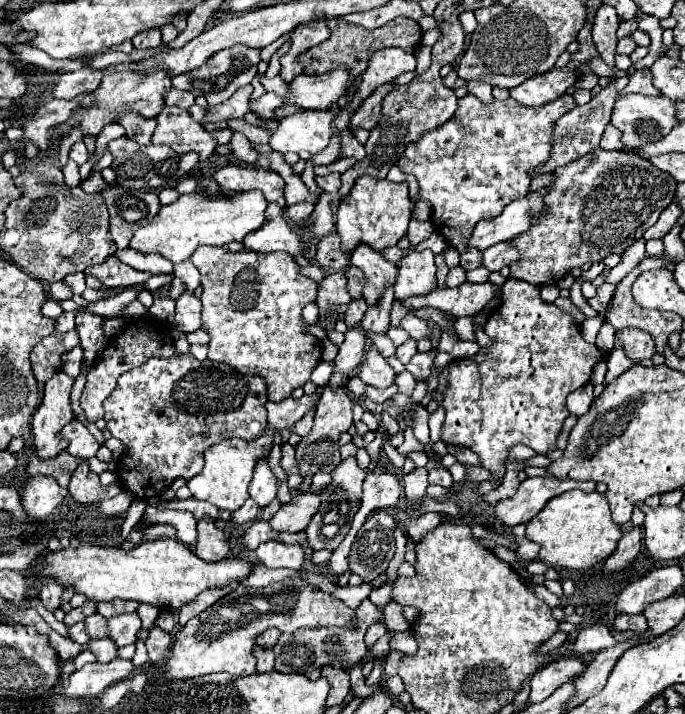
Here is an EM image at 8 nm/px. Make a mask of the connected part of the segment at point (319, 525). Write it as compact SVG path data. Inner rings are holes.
M348 457L342 459L342 463L336 465L336 469L332 471L332 483L328 487L324 487L324 491L320 493L322 505L318 509L318 513L314 513L306 535L310 535L310 549L320 551L320 549L336 549L340 545L340 541L346 537L350 525L352 525L352 517L354 513L360 509L360 499L362 499L362 481L366 477L368 471L358 467L356 457Z

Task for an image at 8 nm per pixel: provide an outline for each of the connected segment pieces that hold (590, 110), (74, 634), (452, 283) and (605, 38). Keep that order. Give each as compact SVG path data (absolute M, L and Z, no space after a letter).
M616 77L608 79L608 85L590 99L590 103L586 105L576 105L572 111L568 111L566 115L562 115L558 119L558 133L566 133L566 137L562 137L562 141L554 141L554 149L550 159L546 161L544 167L536 169L534 175L546 173L546 171L554 171L556 167L564 167L572 161L576 161L578 157L584 157L586 153L592 153L596 149L600 149L600 139L602 133L606 129L606 125L610 123L610 109L614 105L614 97L616 97Z
M76 623L76 625L72 625L72 627L68 627L68 633L70 633L70 639L72 641L76 641L76 643L80 643L80 645L84 645L84 643L88 643L88 635L86 635L86 631L84 631L84 625L82 623Z
M458 265L458 267L450 267L448 271L448 277L446 277L446 285L448 287L458 287L466 281L466 271Z
M602 5L594 17L594 27L592 27L592 39L594 45L600 53L600 57L604 59L604 63L608 67L614 67L614 55L616 55L616 29L618 29L618 17L616 17L616 9Z

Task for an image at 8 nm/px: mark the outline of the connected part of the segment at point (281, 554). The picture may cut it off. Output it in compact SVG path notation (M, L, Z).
M268 541L256 549L256 555L266 567L272 569L302 569L304 565L304 549L300 545L282 545L278 541Z

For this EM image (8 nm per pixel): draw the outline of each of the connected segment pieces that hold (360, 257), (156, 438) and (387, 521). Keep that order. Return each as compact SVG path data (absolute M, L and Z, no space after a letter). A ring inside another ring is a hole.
M358 243L358 249L352 251L350 263L356 265L364 273L364 299L368 305L378 301L382 295L382 289L386 285L394 285L394 277L398 273L398 267L382 257L380 251L374 251L366 243Z
M174 355L170 359L150 359L146 365L142 365L142 369L132 369L128 373L124 373L120 379L118 379L118 385L114 389L114 393L104 401L104 419L106 419L106 427L110 429L110 433L120 439L128 451L120 457L118 461L118 485L132 491L138 499L148 499L148 497L154 497L154 495L160 495L176 477L184 477L184 479L192 479L194 475L198 475L204 467L204 451L216 443L222 443L226 439L244 439L244 441L254 441L258 439L264 429L266 429L266 407L264 403L268 401L266 397L266 383L260 379L260 377L254 377L254 375L242 375L234 369L230 369L228 365L222 365L222 363L214 363L210 359L206 361L198 361L194 355Z
M374 511L358 531L350 551L350 571L358 573L366 583L388 569L394 557L396 519L388 511Z

